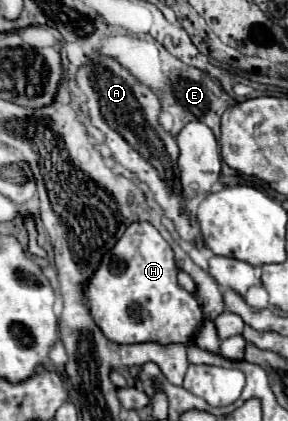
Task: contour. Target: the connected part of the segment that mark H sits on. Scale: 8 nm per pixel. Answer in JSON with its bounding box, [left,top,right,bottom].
[87,223,203,345]

